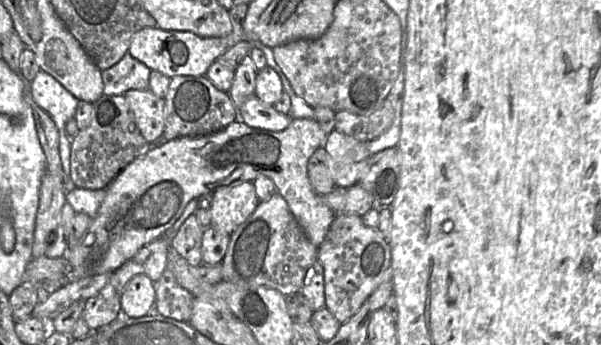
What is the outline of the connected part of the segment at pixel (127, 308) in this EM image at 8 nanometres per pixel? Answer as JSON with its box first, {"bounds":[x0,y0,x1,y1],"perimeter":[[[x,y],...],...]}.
{"bounds":[121,274,156,317],"perimeter":[[[146,274],[131,278],[121,297],[122,312],[128,317],[142,317],[152,313],[156,301],[155,282]]]}

